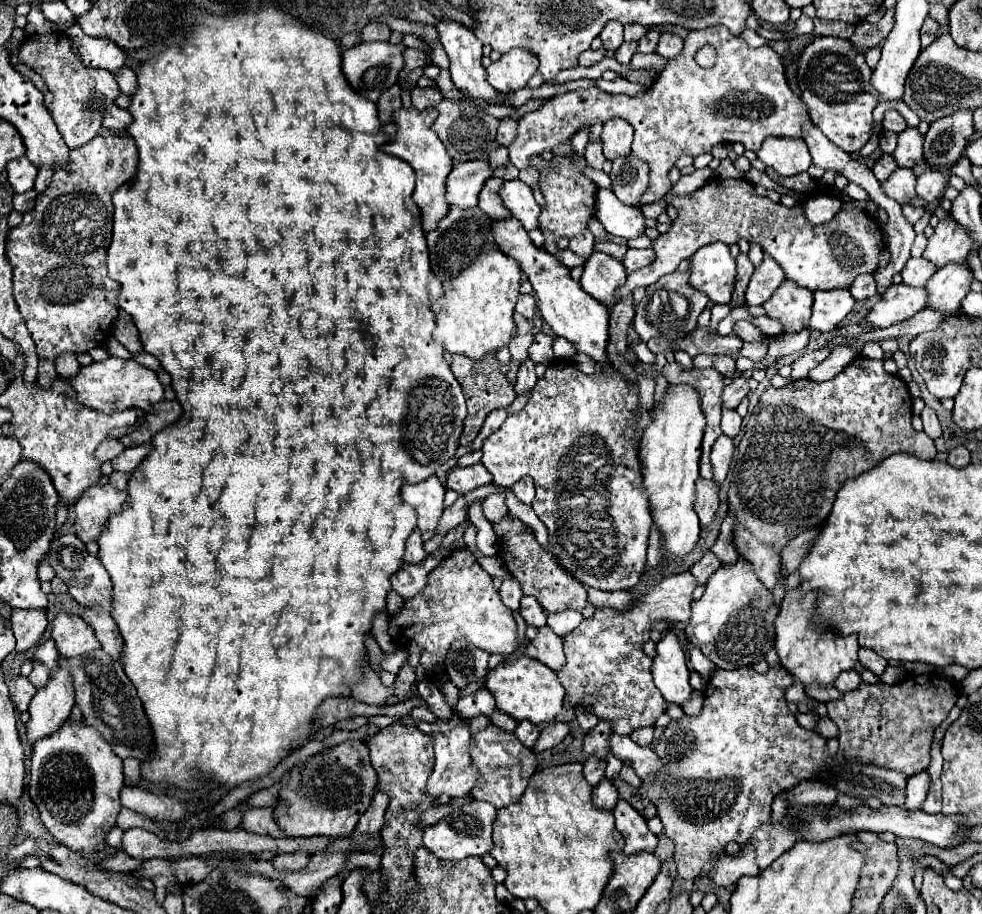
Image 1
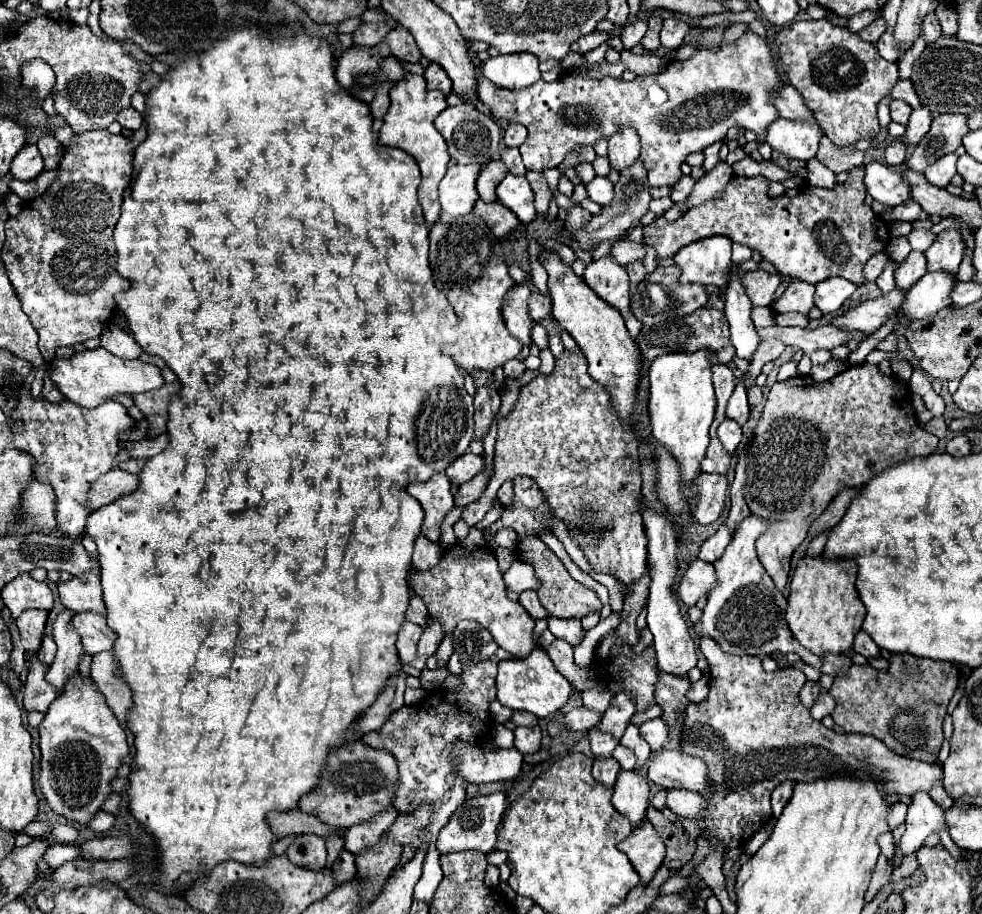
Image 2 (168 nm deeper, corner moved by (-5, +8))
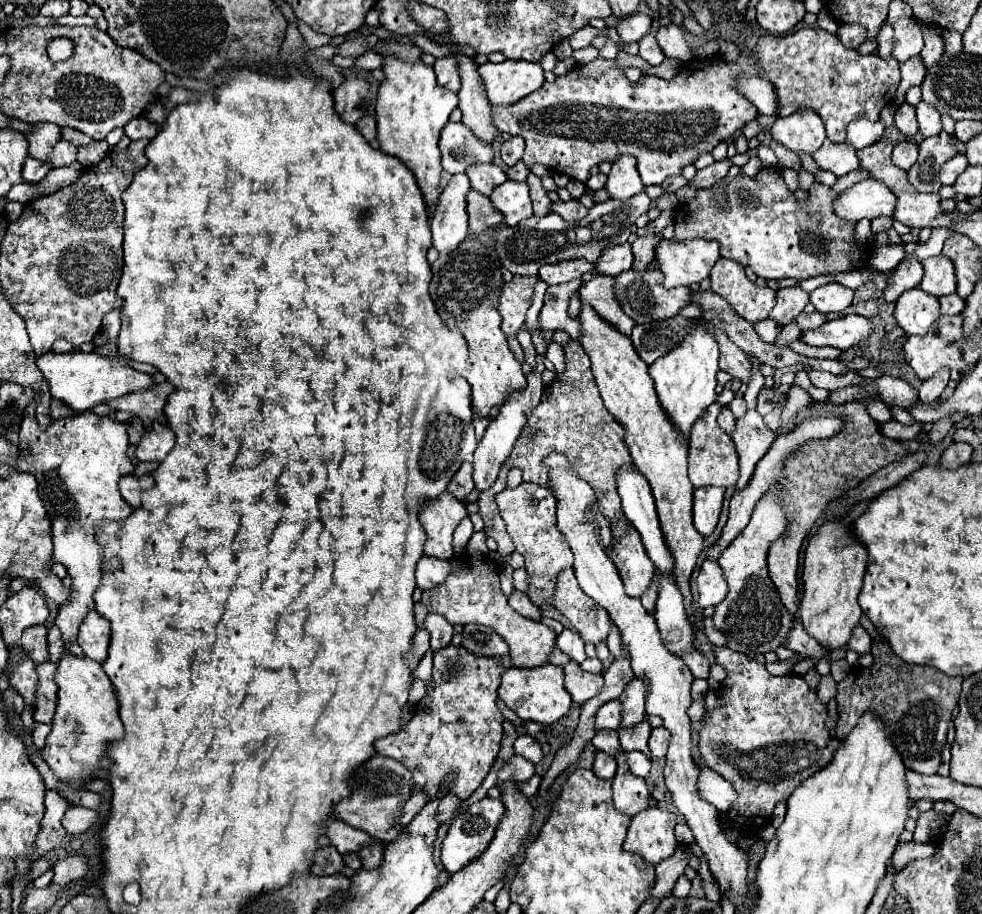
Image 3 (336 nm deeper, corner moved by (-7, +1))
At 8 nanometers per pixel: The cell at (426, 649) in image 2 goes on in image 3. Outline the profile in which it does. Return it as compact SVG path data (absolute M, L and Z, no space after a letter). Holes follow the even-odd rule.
M430 613L424 621L424 627L430 633L430 647L432 651L438 651L446 645L450 645L452 635L454 635L454 627L446 621L446 617L438 615L438 613Z

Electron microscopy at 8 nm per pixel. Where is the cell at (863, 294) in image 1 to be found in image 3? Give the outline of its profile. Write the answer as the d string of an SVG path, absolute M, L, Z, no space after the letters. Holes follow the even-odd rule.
M886 245L886 247L874 249L874 253L870 257L870 263L878 271L892 271L904 257L906 257L904 245Z

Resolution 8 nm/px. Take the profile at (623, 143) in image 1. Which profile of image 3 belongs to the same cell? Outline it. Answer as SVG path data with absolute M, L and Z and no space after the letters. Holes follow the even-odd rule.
M620 155L612 163L612 171L608 175L606 189L608 189L610 199L622 199L622 201L644 191L644 185L640 181L638 171L636 171L636 159L634 157Z

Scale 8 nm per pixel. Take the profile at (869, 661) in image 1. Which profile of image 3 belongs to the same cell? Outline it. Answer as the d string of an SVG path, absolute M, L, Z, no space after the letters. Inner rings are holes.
M860 625L860 627L854 627L852 631L852 637L848 641L848 649L856 651L858 655L864 655L864 653L870 653L870 645L872 645L872 639L870 635L866 633L866 629Z

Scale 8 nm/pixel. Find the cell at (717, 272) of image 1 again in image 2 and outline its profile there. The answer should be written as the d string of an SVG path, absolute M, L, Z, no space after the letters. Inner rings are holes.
M710 236L700 242L688 244L674 256L676 266L682 270L680 282L726 288L728 272L732 266L730 254L732 240L728 240L726 236Z

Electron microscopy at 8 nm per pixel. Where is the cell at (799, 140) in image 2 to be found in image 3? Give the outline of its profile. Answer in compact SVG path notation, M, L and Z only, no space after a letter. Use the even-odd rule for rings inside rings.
M802 109L788 117L776 119L772 137L796 153L814 153L826 139L826 129L816 111Z

